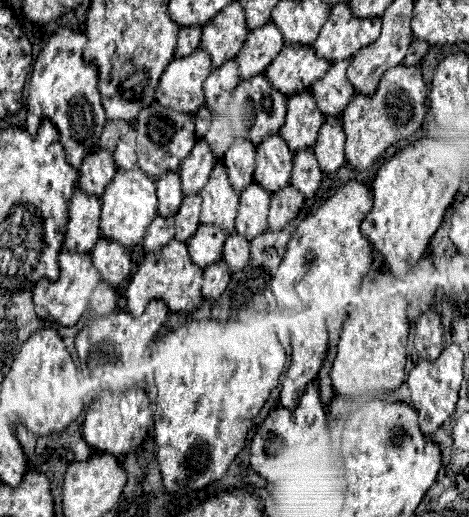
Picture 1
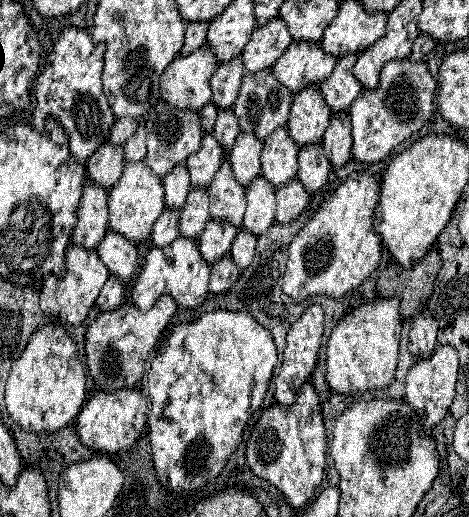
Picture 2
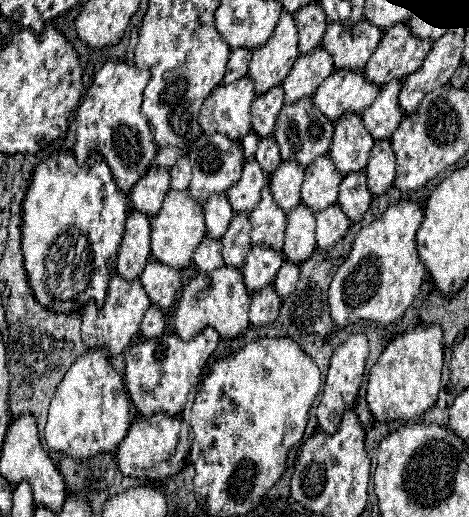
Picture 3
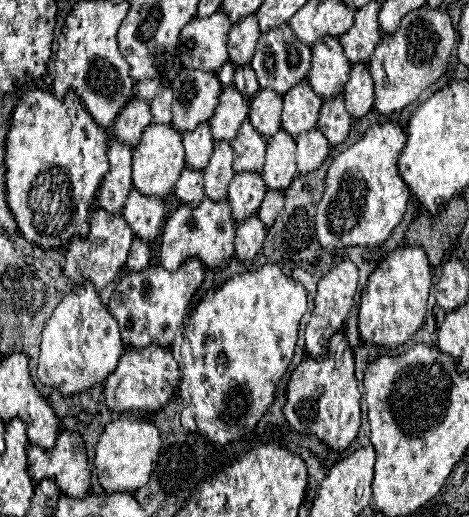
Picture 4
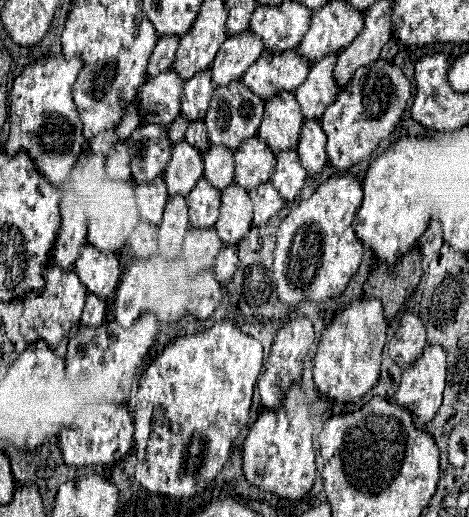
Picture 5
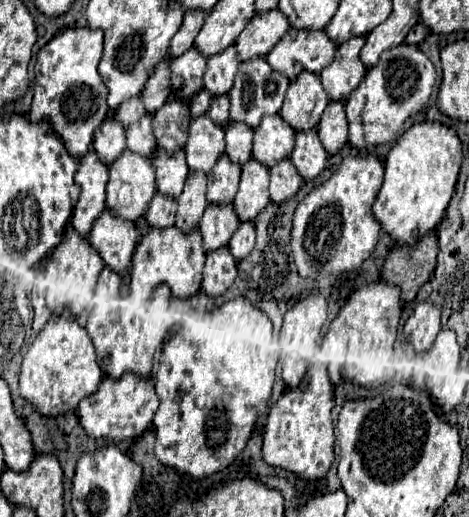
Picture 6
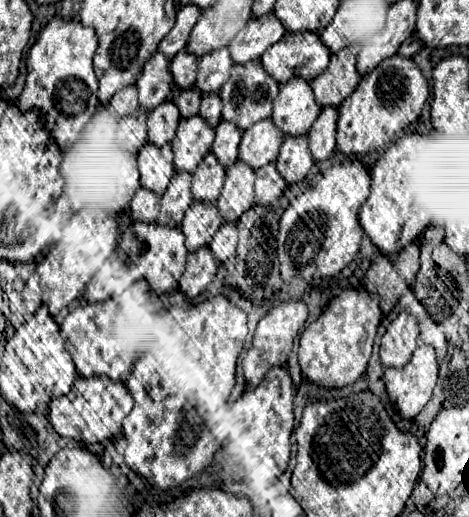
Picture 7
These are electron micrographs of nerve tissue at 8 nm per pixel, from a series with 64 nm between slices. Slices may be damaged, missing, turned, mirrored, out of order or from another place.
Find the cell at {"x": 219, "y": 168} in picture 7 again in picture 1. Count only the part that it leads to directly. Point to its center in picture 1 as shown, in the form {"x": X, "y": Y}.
{"x": 219, "y": 202}

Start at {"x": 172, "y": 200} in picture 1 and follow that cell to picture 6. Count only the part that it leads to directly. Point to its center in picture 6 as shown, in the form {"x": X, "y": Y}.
{"x": 172, "y": 169}

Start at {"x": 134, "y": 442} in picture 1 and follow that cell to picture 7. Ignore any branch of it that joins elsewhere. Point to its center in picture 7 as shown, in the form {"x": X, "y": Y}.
{"x": 95, "y": 409}

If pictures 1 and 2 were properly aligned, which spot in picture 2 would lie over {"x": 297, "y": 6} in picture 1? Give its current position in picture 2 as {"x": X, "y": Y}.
{"x": 304, "y": 4}

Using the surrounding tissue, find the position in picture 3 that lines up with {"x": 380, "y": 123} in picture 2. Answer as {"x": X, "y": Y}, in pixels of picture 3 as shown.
{"x": 421, "y": 154}

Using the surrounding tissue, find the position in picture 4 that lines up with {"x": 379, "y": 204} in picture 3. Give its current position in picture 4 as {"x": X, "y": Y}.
{"x": 359, "y": 131}

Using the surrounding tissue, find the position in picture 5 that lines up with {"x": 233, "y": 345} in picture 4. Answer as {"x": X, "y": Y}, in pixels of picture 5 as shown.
{"x": 187, "y": 403}

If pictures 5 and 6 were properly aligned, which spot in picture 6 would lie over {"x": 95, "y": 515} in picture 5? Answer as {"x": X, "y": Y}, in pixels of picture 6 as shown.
{"x": 111, "y": 492}

